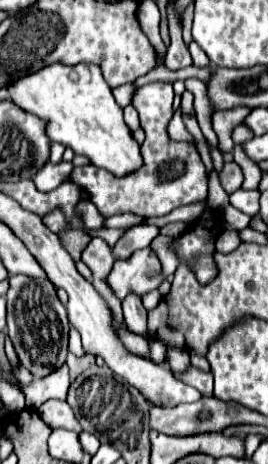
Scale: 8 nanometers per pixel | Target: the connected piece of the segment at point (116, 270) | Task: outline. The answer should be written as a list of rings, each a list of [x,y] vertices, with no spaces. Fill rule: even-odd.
[[[148,246],[148,248],[136,250],[128,260],[116,260],[108,276],[108,284],[112,286],[118,298],[124,298],[128,290],[142,296],[148,290],[146,278],[152,278],[152,276],[160,278],[160,260],[156,252]]]

